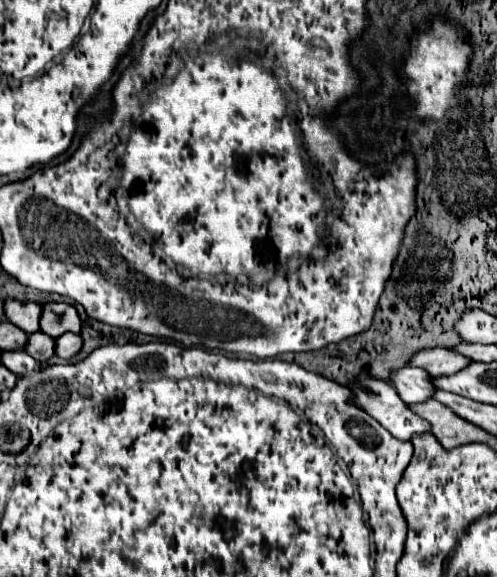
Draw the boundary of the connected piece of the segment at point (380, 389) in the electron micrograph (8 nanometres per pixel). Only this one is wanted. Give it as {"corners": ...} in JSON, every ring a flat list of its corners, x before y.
{"corners":[[361,374,361,382,351,388,355,392,357,406,371,414,395,438,411,440,413,434,425,434,431,430,429,422,419,418,409,404,405,404,391,384,369,378,369,374]]}

